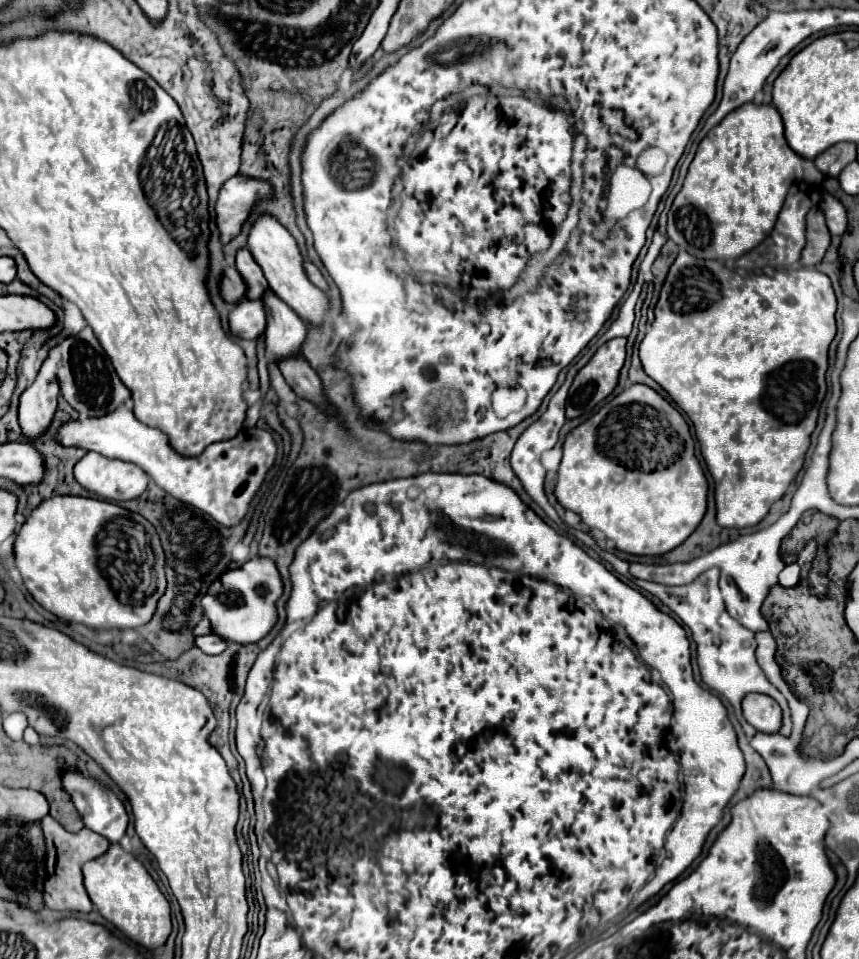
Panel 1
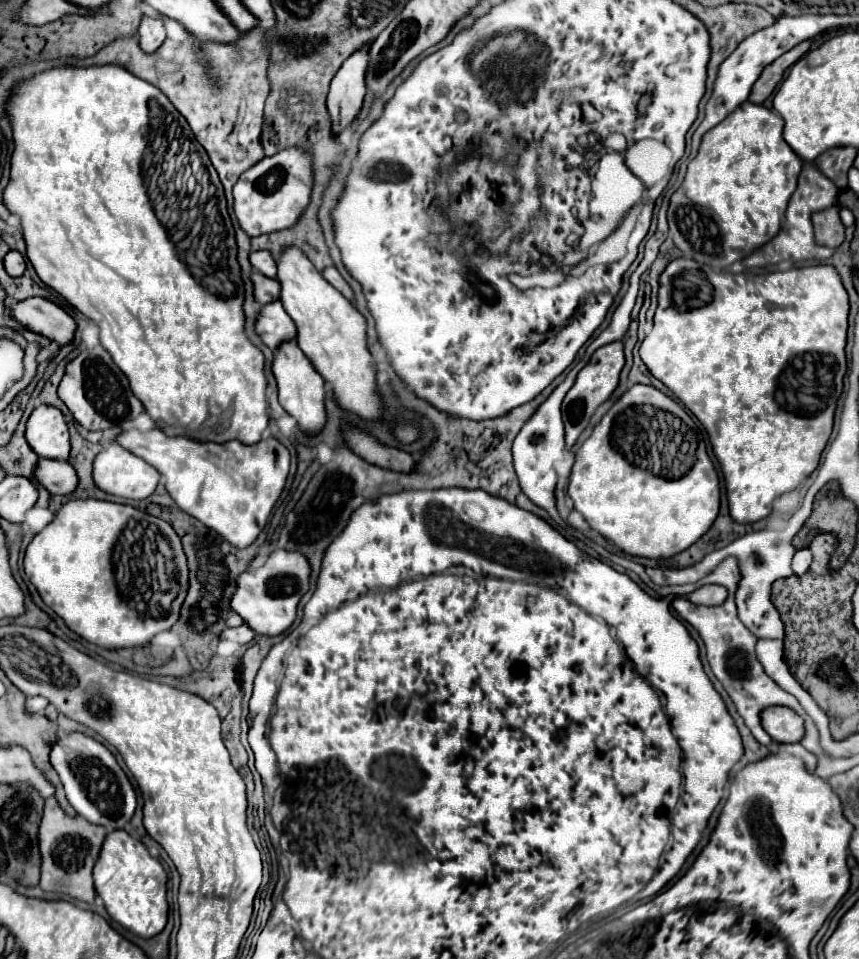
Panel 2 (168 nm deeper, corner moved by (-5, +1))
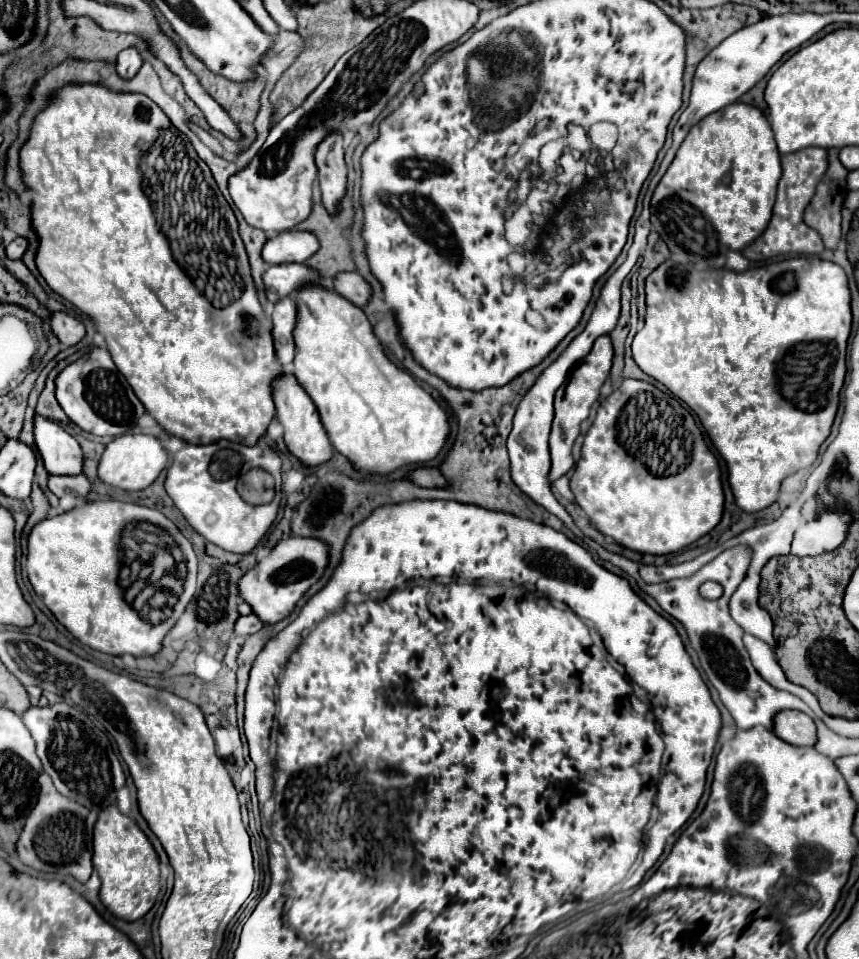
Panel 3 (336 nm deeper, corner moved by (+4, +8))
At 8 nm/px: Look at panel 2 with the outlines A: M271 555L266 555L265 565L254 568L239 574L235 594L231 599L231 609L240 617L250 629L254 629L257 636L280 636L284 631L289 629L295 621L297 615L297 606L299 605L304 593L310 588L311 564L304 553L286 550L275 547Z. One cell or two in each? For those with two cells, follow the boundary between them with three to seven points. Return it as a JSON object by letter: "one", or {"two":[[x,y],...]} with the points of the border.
{"A":"one"}

